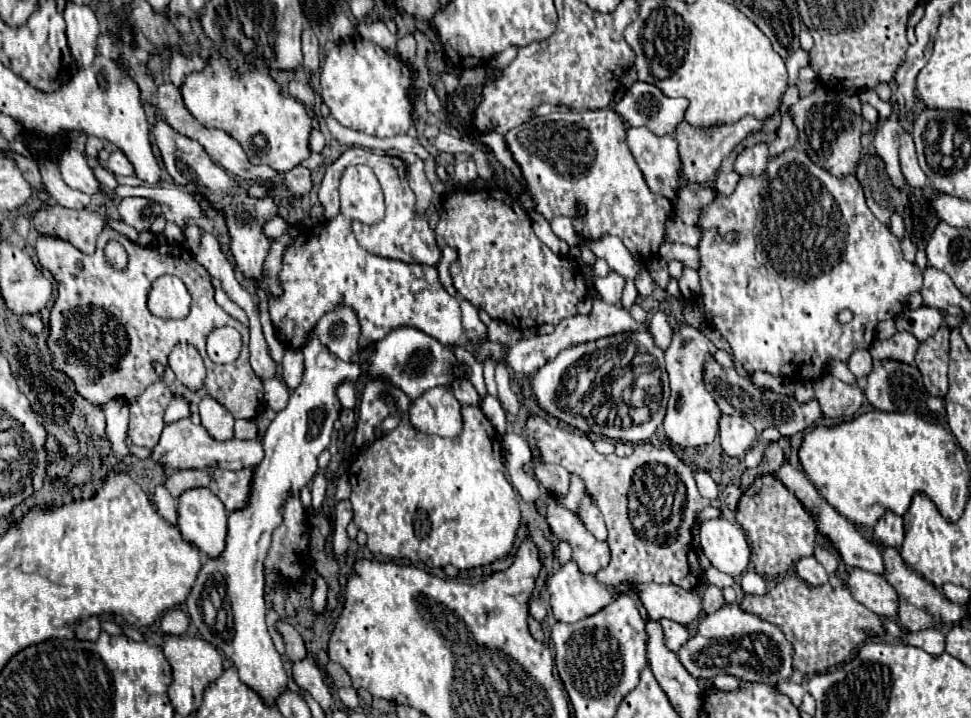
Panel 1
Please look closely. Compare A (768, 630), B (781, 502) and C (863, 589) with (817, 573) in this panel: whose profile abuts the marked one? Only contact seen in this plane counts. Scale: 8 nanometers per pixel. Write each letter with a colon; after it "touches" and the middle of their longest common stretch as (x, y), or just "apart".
A: apart
B: touches (801, 557)
C: apart

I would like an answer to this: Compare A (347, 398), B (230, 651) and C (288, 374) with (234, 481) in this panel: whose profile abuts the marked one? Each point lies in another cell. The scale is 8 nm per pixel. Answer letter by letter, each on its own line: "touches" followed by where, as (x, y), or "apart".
A: apart
B: touches (248, 493)
C: apart

